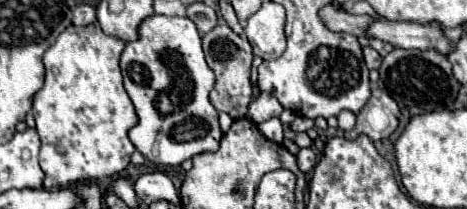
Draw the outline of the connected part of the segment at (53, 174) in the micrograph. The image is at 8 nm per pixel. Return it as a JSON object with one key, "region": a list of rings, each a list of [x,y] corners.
{"region":[[[97,22],[89,26],[69,26],[57,42],[45,52],[45,86],[33,96],[31,112],[37,122],[37,132],[41,138],[39,164],[45,172],[45,188],[67,186],[73,182],[87,182],[121,172],[135,148],[127,136],[129,128],[137,124],[133,104],[123,88],[123,76],[119,70],[119,54],[125,48],[125,42],[113,38],[101,30]]]}

